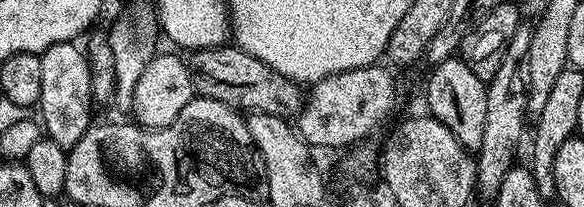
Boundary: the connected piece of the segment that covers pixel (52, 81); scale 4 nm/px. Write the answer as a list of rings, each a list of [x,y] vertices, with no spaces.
[[[66,41],[41,54],[41,99],[37,112],[43,116],[41,125],[49,140],[68,151],[92,128],[91,105],[96,104],[87,54],[77,46],[78,44]]]

